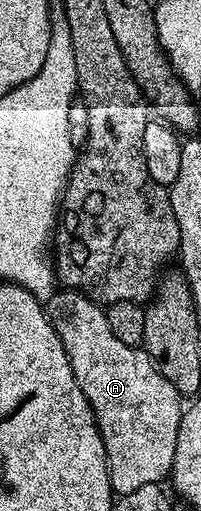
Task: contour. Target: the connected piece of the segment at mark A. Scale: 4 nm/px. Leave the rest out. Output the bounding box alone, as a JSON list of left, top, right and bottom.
[46,289,182,495]

